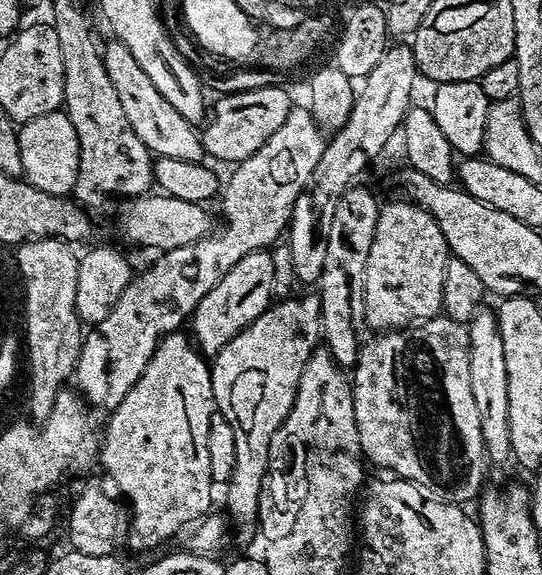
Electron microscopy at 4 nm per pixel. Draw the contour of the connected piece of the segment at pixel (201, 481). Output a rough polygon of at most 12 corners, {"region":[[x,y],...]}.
{"region":[[161,341],[102,464],[148,544],[208,516],[212,369]]}

